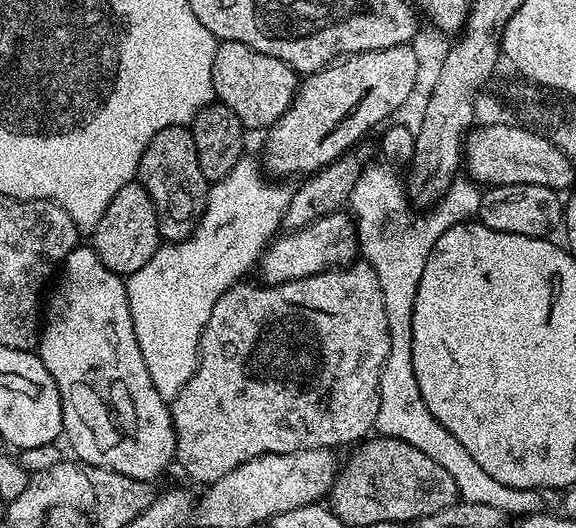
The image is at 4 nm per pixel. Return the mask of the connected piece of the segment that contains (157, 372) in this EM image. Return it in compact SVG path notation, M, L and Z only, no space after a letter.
M245 156L235 165L233 172L225 176L225 180L214 183L208 189L207 203L199 215L195 229L191 235L180 242L161 244L153 256L137 272L126 275L127 295L129 296L129 312L133 316L133 328L137 332L137 344L141 348L141 356L145 356L145 364L149 368L149 376L153 380L153 388L170 404L185 388L185 384L193 376L199 363L199 337L209 324L209 312L213 312L213 304L221 300L221 296L229 287L240 281L242 274L247 274L258 263L263 251L280 233L285 208L289 208L292 187L282 181L266 182L259 171L257 163L251 156Z

